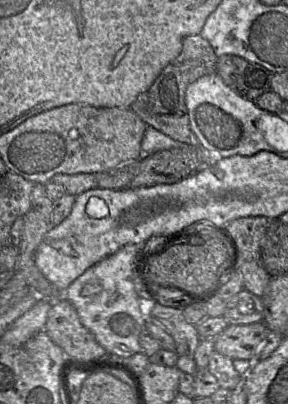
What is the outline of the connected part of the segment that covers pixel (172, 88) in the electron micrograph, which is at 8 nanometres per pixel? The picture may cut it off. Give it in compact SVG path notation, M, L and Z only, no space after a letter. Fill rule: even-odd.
M200 34L183 40L181 53L161 71L153 84L141 93L130 106L143 122L169 136L173 140L190 146L199 146L199 141L191 131L185 93L189 84L202 76L216 73L218 56L210 43Z

